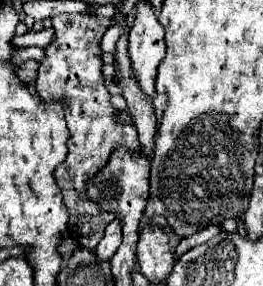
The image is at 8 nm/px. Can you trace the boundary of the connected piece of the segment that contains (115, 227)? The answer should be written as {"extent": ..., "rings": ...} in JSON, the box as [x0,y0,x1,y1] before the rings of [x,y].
{"extent":[96,220,122,262],"rings":[[[112,220],[106,228],[106,234],[104,238],[100,240],[98,248],[96,248],[96,262],[102,262],[102,260],[110,260],[114,256],[114,252],[118,250],[122,242],[122,230],[120,230],[120,222],[118,220]]]}

